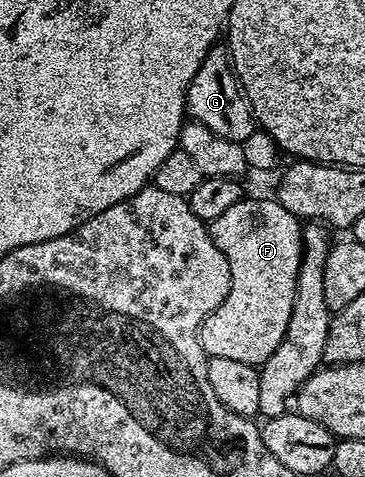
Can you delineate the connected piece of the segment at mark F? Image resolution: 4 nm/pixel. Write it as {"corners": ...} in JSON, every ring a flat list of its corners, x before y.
{"corners":[[243,197,239,203,232,205,232,209,227,209,221,217,213,219,208,226,212,241,220,249,220,253,224,253,224,257,228,261,228,269,232,273,232,285,228,289,228,297,224,297,224,301,219,307,216,308,215,311,204,320,201,327,198,328,198,340,202,342,202,347,206,350,206,354,209,358,229,357,231,361,244,361,245,363,261,365,265,363,268,357,272,357,276,345,280,345,280,341,284,337,284,329,288,329,288,317,292,317,292,305,296,297,298,270,302,264,303,224,292,213,288,213,288,209,284,209,284,205,280,205,277,198,250,199,250,197]]}

